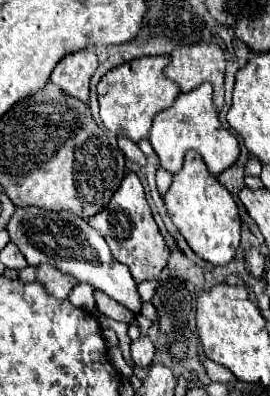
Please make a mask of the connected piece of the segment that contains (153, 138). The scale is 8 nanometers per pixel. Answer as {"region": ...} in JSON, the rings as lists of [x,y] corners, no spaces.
{"region":[[[202,83],[200,87],[188,91],[188,93],[180,93],[174,107],[168,111],[162,111],[162,115],[156,115],[154,119],[154,127],[150,133],[150,143],[160,159],[160,165],[170,171],[172,175],[176,175],[182,169],[182,159],[186,155],[186,151],[198,151],[202,155],[202,159],[208,165],[208,171],[218,177],[222,171],[226,171],[240,155],[240,147],[238,147],[238,139],[220,125],[218,121],[218,113],[216,107],[212,103],[212,85],[210,83]]]}

